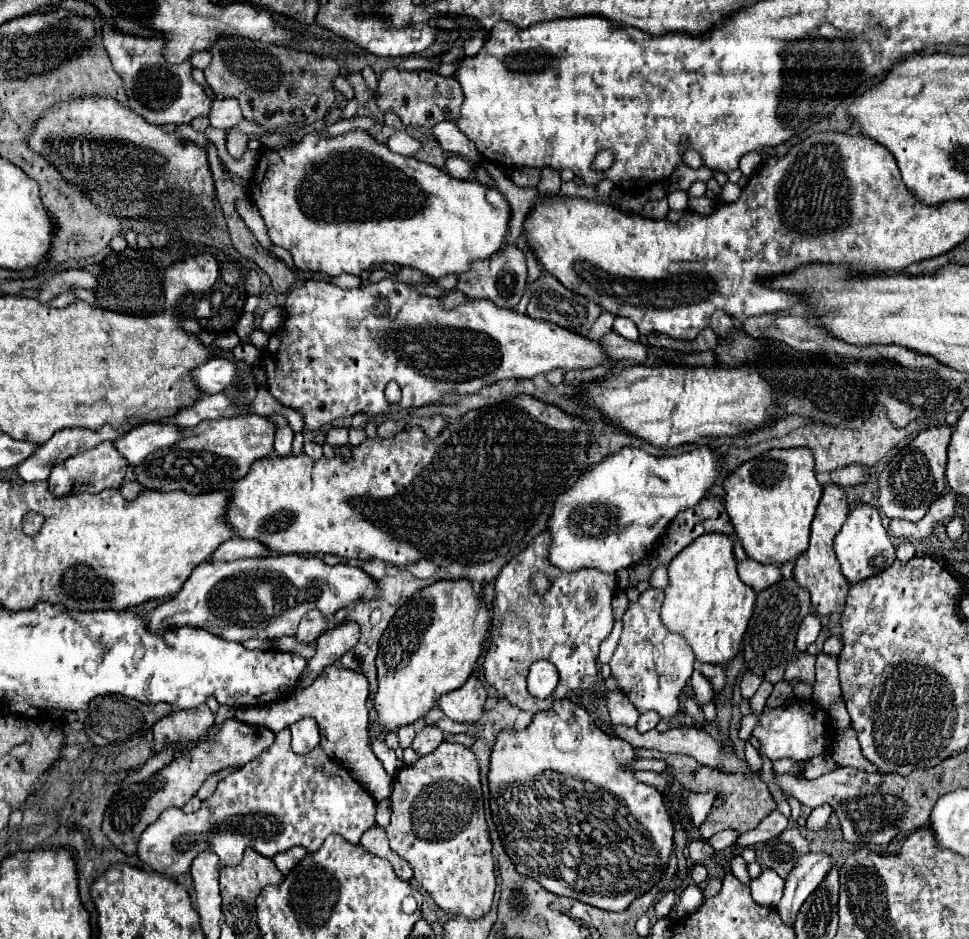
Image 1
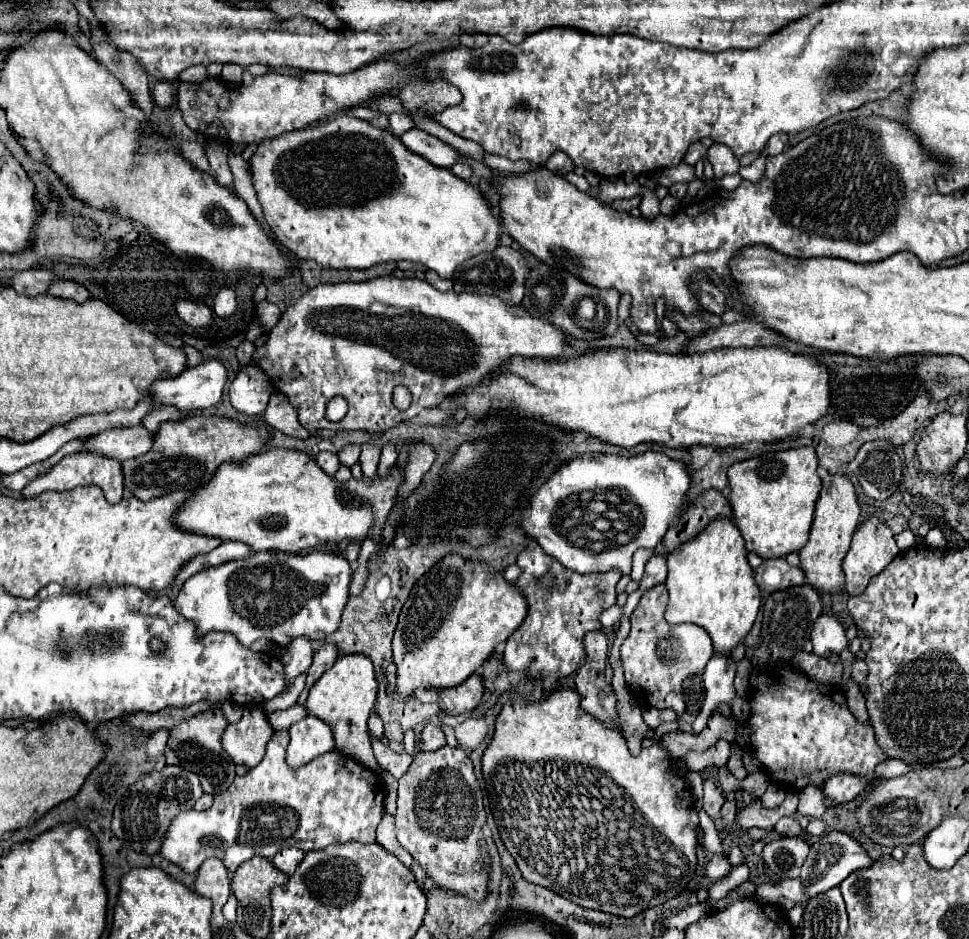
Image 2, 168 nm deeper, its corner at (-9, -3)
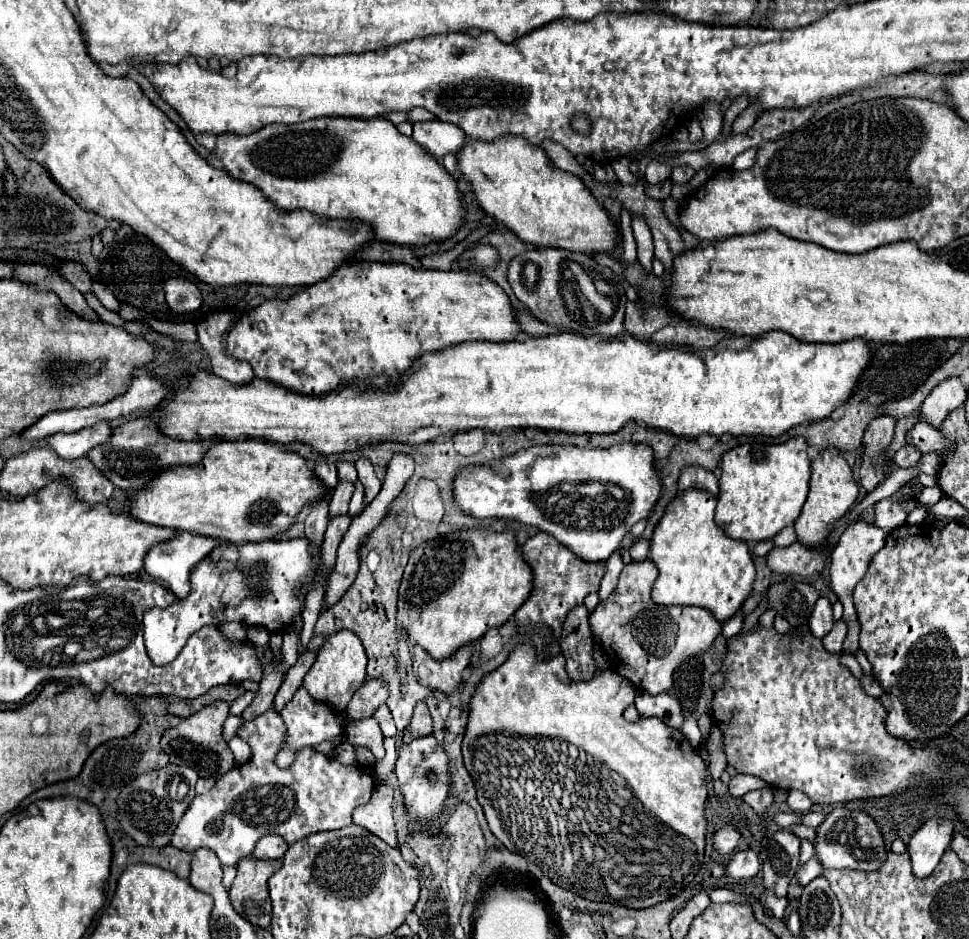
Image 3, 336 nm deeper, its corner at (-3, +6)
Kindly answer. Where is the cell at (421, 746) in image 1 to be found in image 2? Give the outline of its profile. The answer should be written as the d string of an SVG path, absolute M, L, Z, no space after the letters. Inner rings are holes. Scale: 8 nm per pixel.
M427 722L425 728L421 730L421 740L419 740L419 750L439 750L439 746L445 746L445 734L441 728L433 722Z

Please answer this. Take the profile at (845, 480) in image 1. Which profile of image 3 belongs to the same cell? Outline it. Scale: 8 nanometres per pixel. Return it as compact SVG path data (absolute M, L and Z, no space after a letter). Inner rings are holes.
M877 417L863 433L863 461L859 467L859 477L867 491L873 491L879 483L883 483L885 475L893 471L893 463L887 455L887 449L893 441L893 427L893 417Z

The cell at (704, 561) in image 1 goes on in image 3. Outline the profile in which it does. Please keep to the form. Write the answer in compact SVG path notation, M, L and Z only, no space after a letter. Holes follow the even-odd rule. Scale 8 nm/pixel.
M707 491L679 493L667 507L651 539L651 561L659 569L653 585L653 601L659 605L697 605L725 623L739 613L745 599L753 593L755 565L745 541L731 539L715 523L717 499Z

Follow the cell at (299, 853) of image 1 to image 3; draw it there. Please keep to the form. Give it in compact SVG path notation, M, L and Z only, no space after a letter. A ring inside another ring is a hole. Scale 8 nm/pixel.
M267 835L261 837L255 845L255 857L257 859L283 859L287 851L287 843L279 835Z

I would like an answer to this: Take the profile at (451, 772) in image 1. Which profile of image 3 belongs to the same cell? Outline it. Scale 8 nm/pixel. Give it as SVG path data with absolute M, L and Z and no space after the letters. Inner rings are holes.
M427 735L423 739L415 739L399 751L397 759L397 779L399 779L399 789L403 795L403 803L409 809L411 817L417 821L425 821L437 835L443 831L443 821L441 815L445 811L445 803L451 797L451 765L449 765L449 755L445 749L437 743L433 735Z

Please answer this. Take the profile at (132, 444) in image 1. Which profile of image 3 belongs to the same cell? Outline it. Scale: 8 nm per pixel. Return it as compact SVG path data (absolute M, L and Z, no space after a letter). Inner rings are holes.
M99 421L99 425L91 425L81 429L79 433L55 433L47 439L47 445L59 453L63 459L79 459L85 457L93 447L109 443L113 437L113 429L107 421Z

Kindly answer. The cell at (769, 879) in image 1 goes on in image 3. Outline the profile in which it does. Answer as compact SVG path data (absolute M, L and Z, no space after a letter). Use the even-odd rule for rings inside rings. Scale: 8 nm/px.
M811 857L805 865L801 865L801 867L797 869L795 877L797 877L799 885L801 885L801 887L805 887L809 881L813 881L815 877L819 877L821 873L823 873L823 869L821 869L819 861L815 861L815 857Z

